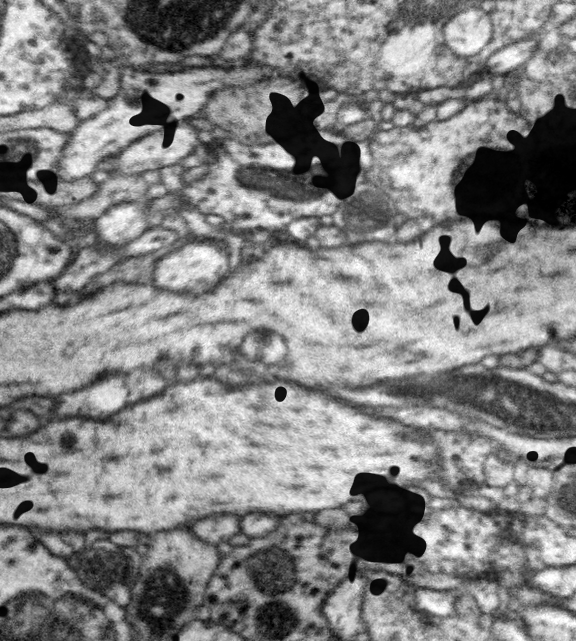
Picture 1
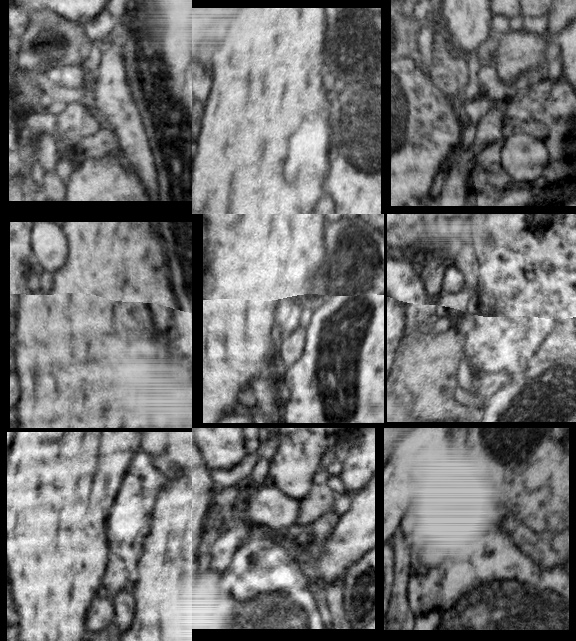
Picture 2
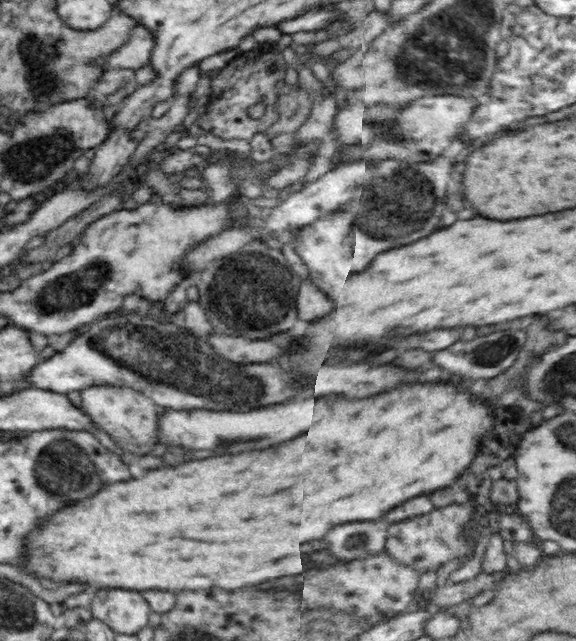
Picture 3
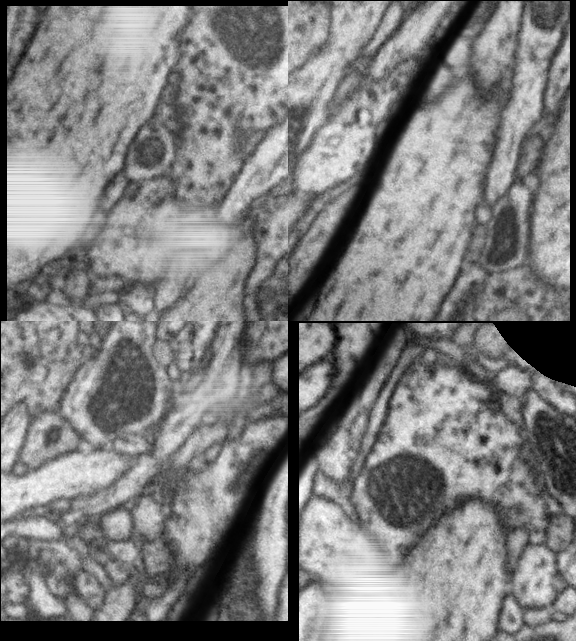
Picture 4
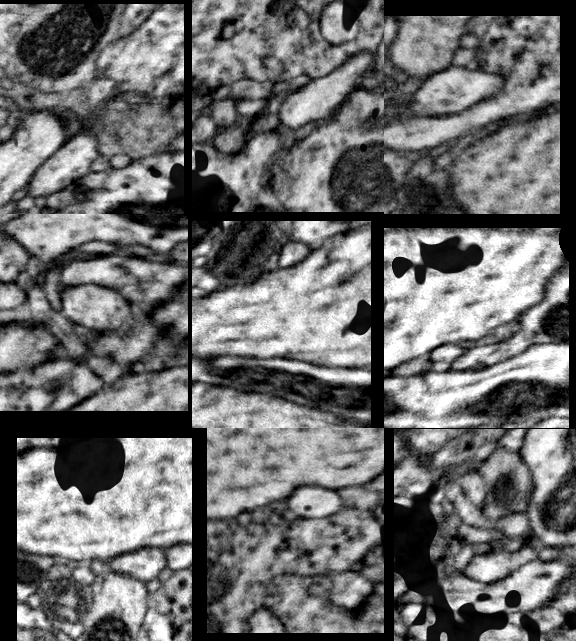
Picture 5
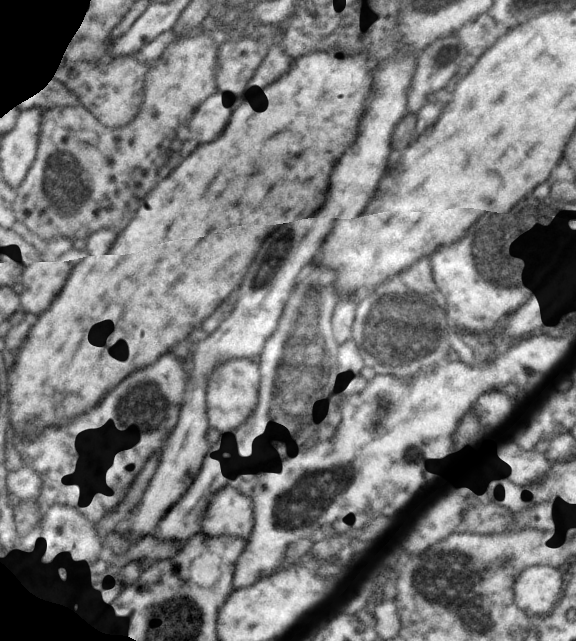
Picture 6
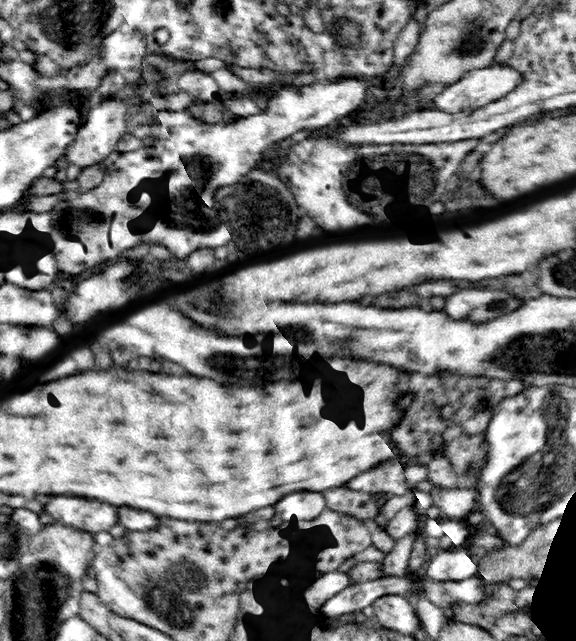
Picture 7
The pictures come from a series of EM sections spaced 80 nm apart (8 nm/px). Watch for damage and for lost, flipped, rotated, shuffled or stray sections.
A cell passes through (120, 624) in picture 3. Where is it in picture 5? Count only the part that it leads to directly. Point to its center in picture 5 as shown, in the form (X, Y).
(147, 564)

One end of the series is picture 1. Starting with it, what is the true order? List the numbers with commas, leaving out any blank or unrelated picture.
1, 2, 5, 7, 6, 3, 4

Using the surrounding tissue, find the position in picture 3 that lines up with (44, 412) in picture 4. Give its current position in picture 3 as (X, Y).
(76, 82)

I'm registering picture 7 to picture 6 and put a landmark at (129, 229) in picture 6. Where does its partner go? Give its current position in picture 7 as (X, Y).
(159, 508)

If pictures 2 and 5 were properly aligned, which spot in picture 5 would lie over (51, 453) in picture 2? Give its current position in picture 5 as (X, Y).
(128, 507)

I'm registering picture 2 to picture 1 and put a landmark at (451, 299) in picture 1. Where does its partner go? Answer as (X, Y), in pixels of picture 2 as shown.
(251, 182)

